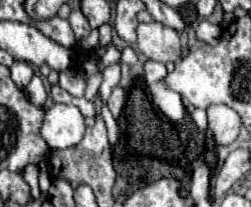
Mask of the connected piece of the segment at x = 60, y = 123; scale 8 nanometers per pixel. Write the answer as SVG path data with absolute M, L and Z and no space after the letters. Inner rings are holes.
M53 104L41 128L41 136L49 144L51 150L55 148L71 148L81 142L85 134L85 118L77 110L77 106L67 104Z

